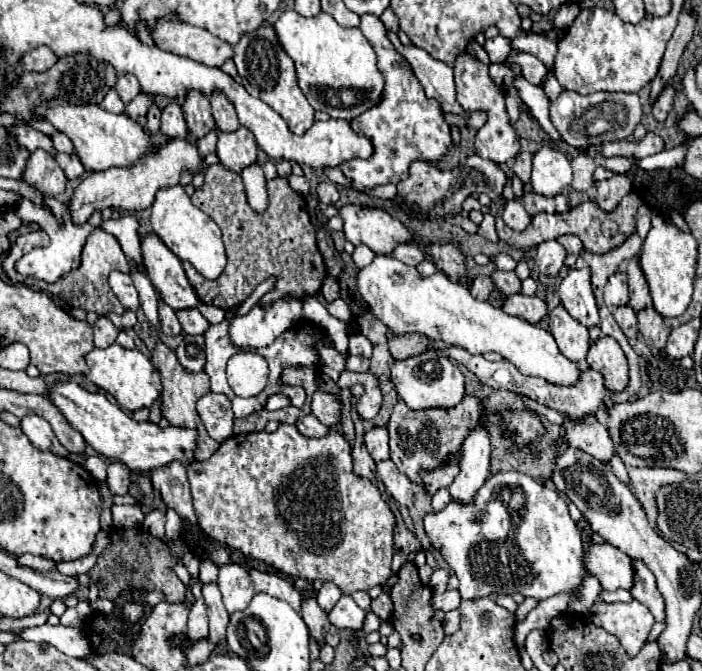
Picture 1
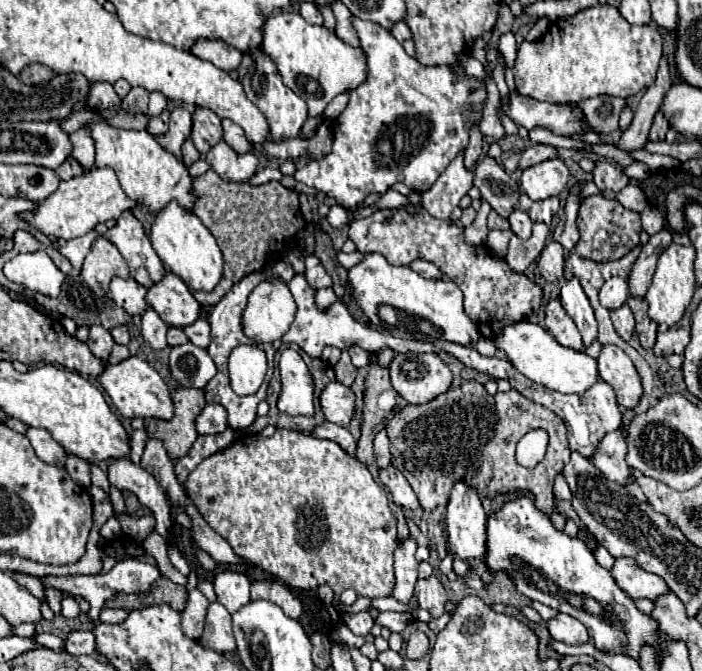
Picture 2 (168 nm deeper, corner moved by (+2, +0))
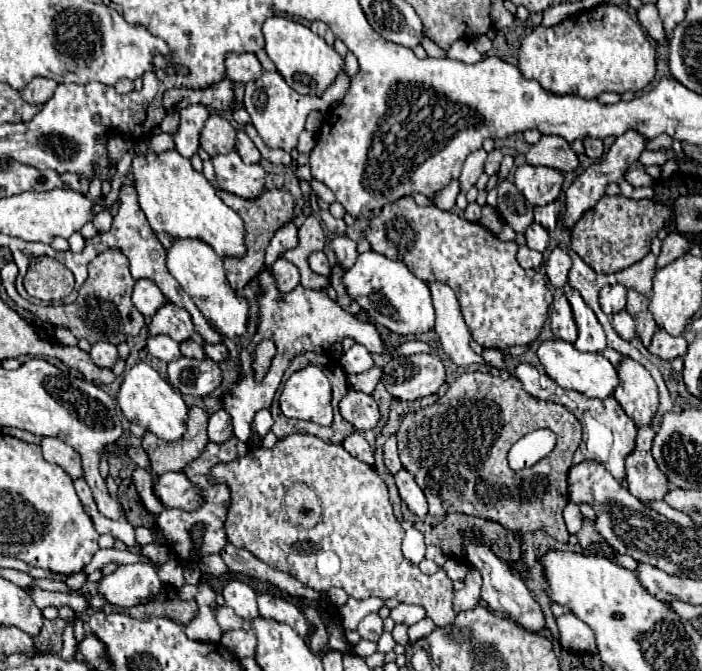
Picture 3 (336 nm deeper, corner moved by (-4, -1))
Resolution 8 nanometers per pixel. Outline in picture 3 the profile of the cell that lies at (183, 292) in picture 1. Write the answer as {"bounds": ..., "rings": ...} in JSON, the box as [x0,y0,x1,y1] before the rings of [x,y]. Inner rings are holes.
{"bounds":[148,302,194,344],"rings":[[[168,302],[154,314],[152,322],[148,324],[148,334],[150,336],[166,334],[172,340],[178,340],[180,344],[182,340],[188,340],[194,334],[192,318],[184,308]]]}

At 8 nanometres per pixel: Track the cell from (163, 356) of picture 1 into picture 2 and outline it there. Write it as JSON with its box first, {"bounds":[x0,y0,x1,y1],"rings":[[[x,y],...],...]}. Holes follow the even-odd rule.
{"bounds":[146,387,206,459],"rings":[[[178,387],[172,395],[172,401],[174,401],[174,417],[164,421],[164,419],[148,419],[146,429],[148,429],[148,435],[150,437],[158,437],[164,441],[166,449],[168,449],[168,455],[172,459],[180,459],[184,455],[188,455],[188,451],[192,449],[192,445],[196,443],[198,439],[198,433],[196,433],[196,427],[194,427],[194,419],[196,415],[202,411],[202,407],[206,405],[206,399],[204,399],[204,391],[202,389],[194,389],[194,387]]]}

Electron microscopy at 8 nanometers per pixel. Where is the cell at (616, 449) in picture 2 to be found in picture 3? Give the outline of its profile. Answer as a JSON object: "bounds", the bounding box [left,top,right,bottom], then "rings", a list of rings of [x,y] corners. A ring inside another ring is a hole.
{"bounds":[626,426,668,502],"rings":[[[640,426],[636,448],[626,462],[626,488],[642,502],[664,500],[668,494],[668,478],[652,458],[652,426]]]}

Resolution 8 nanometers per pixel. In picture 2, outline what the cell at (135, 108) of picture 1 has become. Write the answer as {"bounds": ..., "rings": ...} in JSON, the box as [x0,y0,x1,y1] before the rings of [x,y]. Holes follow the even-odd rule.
{"bounds":[122,87,148,115],"rings":[[[134,87],[124,99],[122,99],[122,109],[126,113],[142,113],[148,115],[148,95],[146,89],[142,87]]]}

